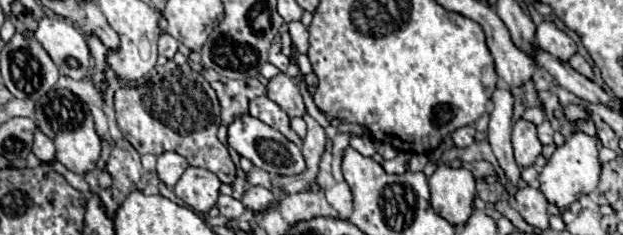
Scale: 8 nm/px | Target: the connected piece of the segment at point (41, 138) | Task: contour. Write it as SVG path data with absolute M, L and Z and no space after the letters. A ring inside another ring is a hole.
M39 128L35 130L35 138L33 138L33 154L35 154L41 162L49 162L49 160L55 158L53 140L49 140Z

